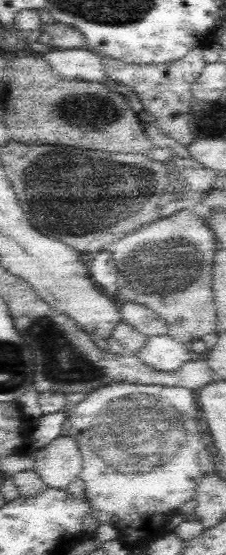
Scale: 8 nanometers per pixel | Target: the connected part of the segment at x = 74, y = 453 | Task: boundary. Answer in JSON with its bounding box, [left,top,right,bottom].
[33,435,82,490]

